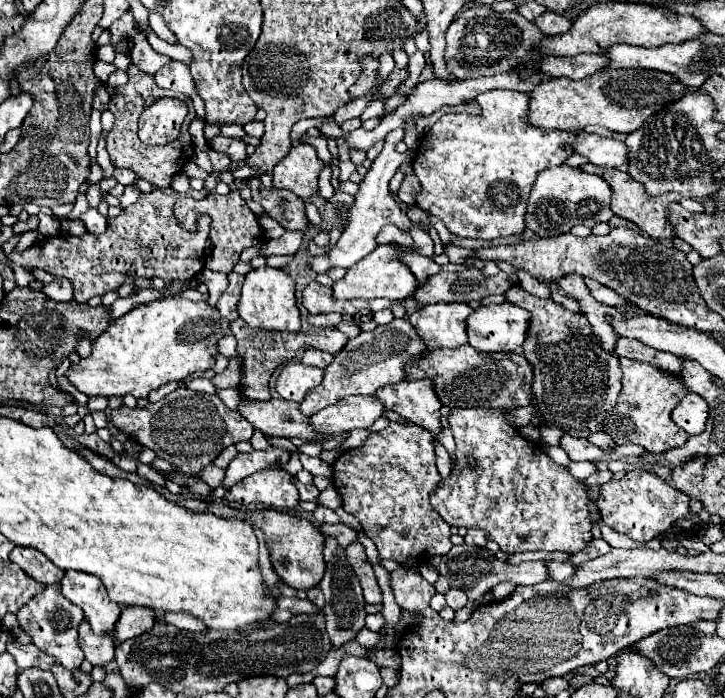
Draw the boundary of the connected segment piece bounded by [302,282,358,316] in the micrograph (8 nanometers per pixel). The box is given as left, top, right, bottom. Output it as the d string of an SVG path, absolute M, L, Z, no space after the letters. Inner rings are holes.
M310 282L302 292L302 306L310 314L324 314L324 312L340 312L356 316L358 310L348 300L336 300L332 296L332 288L322 286L318 282Z

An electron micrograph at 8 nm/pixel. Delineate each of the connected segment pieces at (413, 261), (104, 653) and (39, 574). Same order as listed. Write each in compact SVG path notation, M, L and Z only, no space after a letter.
M408 252L408 254L404 254L404 262L410 266L410 270L414 272L414 276L418 278L420 284L426 284L426 280L440 270L440 266L438 266L434 260L424 258L424 256L420 256L418 252Z
M84 620L78 628L80 636L78 636L78 644L86 656L86 660L92 664L92 666L106 666L108 662L114 660L114 640L112 638L106 638L106 636L96 636L92 630L90 630L90 624Z
M16 546L10 552L10 560L16 562L28 576L32 576L42 584L56 584L64 576L62 568L54 566L44 554L38 554L38 550Z

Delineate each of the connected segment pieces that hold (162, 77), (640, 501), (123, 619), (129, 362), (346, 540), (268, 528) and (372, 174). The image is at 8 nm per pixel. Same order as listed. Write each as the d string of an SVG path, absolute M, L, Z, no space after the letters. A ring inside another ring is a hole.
M170 60L168 64L164 64L156 74L154 74L154 80L160 88L166 88L166 90L174 90L174 92L180 92L180 94L186 94L186 96L194 96L196 94L196 86L194 86L194 80L192 80L192 74L190 74L190 68L182 62L174 62Z
M630 470L622 480L612 480L602 486L598 510L604 524L608 524L612 530L638 542L648 542L670 530L680 518L688 516L688 502L690 498L686 498L686 494L664 482L660 476L646 470Z
M126 606L122 608L118 626L116 626L116 636L118 640L130 640L136 638L140 634L144 634L146 630L150 630L150 626L154 626L156 616L154 610L146 610L142 606Z
M182 296L154 300L150 304L142 304L132 308L128 314L116 318L100 338L92 344L90 358L82 358L78 364L72 364L66 372L68 380L86 396L124 396L132 394L136 398L146 398L150 390L158 390L164 384L182 380L196 372L210 370L218 356L218 342L230 330L230 322L220 316L218 308L210 306L206 300L192 302Z
M342 522L340 524L324 524L322 532L334 536L342 546L348 546L348 544L352 544L352 542L358 540L358 532L354 528L350 528L350 526L342 524Z
M178 496L178 502L186 508L192 510L206 510L212 512L216 516L224 516L224 518L240 518L246 522L254 522L258 528L264 530L268 546L270 546L270 554L272 554L272 564L278 572L278 576L292 588L296 590L308 590L314 588L322 576L324 576L324 558L322 558L322 534L320 530L308 522L302 516L290 516L284 512L276 512L276 510L238 510L238 508L230 508L224 502L208 502L208 500L200 500L200 498L192 498L192 496Z
M394 130L392 134L388 134L386 142L384 142L384 148L382 152L378 154L378 158L372 162L372 168L368 170L368 174L364 176L364 180L360 182L360 190L356 194L356 202L352 204L352 210L348 212L348 224L346 228L342 230L342 236L340 240L330 248L330 254L324 256L324 258L310 258L310 268L318 274L324 274L326 270L334 268L334 266L340 266L340 268L350 268L354 266L360 258L364 258L366 254L370 254L374 250L374 238L376 234L380 232L382 226L386 224L396 224L400 226L404 232L408 232L408 226L410 226L410 220L408 216L398 208L398 204L392 200L390 196L390 190L388 190L388 182L390 178L398 172L398 168L404 164L404 162L410 162L412 160L412 152L396 152L394 146L396 142L400 142L404 138L404 132L402 130Z

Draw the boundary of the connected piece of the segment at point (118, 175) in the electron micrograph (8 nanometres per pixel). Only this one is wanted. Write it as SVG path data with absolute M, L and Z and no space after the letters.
M118 168L118 170L114 172L114 178L116 178L120 184L132 184L132 182L136 182L140 176L138 176L134 170L128 170L128 168Z

